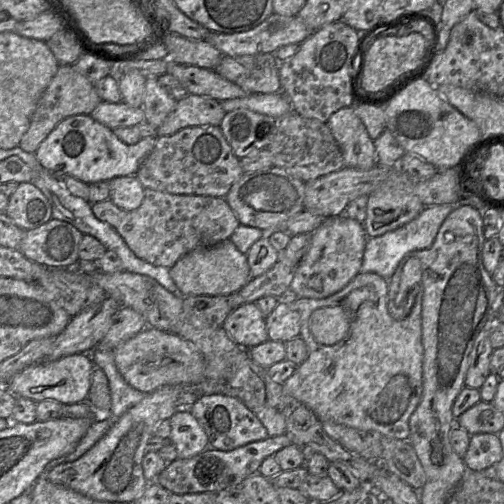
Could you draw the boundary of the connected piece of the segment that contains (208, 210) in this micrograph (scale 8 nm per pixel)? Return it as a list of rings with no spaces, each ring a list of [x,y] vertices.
[[[146,188],[142,204],[132,211],[117,207],[110,199],[91,204],[96,218],[112,226],[138,258],[167,268],[196,248],[229,239],[240,225],[224,197],[169,194]]]

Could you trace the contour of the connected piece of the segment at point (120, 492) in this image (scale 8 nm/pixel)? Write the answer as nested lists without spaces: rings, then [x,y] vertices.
[[[166,385],[147,394],[119,418],[113,419],[105,435],[84,455],[73,462],[55,466],[47,475],[48,480],[94,500],[133,503],[149,484],[142,468],[146,445],[156,427],[179,409],[180,390],[187,386]]]

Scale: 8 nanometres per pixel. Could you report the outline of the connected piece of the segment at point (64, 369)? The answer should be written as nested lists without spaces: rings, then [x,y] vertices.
[[[86,353],[65,356],[55,361],[41,360],[13,376],[6,388],[15,396],[29,398],[36,403],[43,400],[57,400],[63,405],[86,402],[94,368],[90,355]]]

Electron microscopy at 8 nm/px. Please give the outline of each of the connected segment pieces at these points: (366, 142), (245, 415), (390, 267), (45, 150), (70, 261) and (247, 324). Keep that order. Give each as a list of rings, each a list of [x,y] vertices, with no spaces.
[[[353,105],[334,112],[326,124],[340,148],[345,167],[369,170],[377,164],[374,141]]]
[[[225,394],[202,395],[189,407],[189,412],[205,431],[209,447],[219,451],[231,451],[269,438],[266,428],[257,416],[236,397]]]
[[[457,202],[454,204],[439,204],[439,205],[426,206],[415,219],[408,222],[407,224],[395,230],[386,232],[383,235],[367,238],[360,272],[376,273],[381,277],[383,277],[384,279],[389,280],[393,275],[393,273],[395,272],[399,262],[407,253],[411,251],[416,251],[416,250],[428,249],[431,247],[439,231],[439,228],[443,223],[443,221],[445,220],[445,218],[448,216],[448,214],[451,211],[458,208],[459,206],[466,206],[466,205],[458,205],[458,202]]]
[[[74,115],[59,122],[35,152],[39,163],[51,173],[68,174],[87,184],[110,181],[119,176],[136,175],[153,150],[157,136],[142,138],[134,145],[122,142],[109,127],[90,115]]]
[[[51,219],[47,223],[31,230],[26,230],[19,251],[29,260],[48,268],[72,268],[79,261],[79,245],[83,233],[69,222]]]
[[[246,303],[232,310],[222,328],[239,347],[249,350],[269,340],[265,318],[256,303]]]

